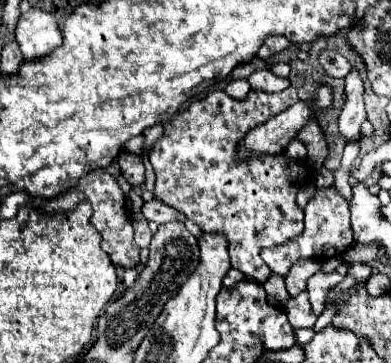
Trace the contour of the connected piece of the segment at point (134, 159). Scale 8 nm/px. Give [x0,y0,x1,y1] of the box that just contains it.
[119,154,145,186]

